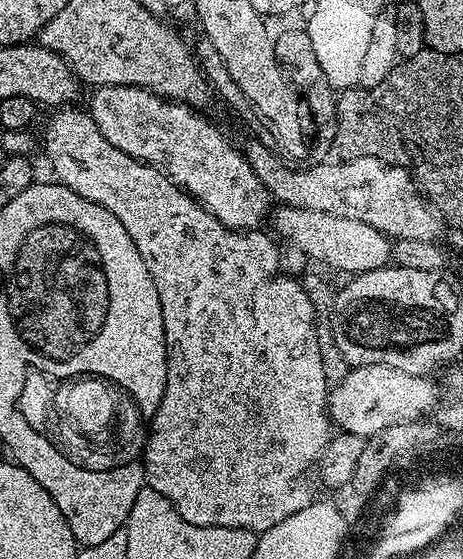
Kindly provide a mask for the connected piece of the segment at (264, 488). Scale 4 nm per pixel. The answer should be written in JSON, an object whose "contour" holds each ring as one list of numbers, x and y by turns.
{"contour":[[58,108,46,122,46,158,54,169,53,177,61,185,66,186,76,196,88,200,92,204,100,204,124,224,124,232,132,236,132,244,136,244,140,256,144,256,144,264,148,264,148,272,152,272,152,280,156,284,156,292,160,296,160,312,164,316,164,336,166,337,166,383,164,396,156,408,153,418,148,422,146,444,142,451,142,470,146,473,145,485,150,486,160,496,164,496,176,508,176,512,188,524,197,526,215,526,216,528,244,528,261,532,280,524,280,520,288,520,292,512,300,512,300,508,308,508,312,495,302,490,302,482,298,477,306,469,313,467,322,457,322,450,332,437,332,423,328,413,328,383,324,376,324,360,322,359,323,343,318,342,318,330,314,327,314,304,305,285,299,279,290,277,278,269,279,247,274,246,275,239,269,233,243,232,230,230,216,216,210,213,201,202,190,197,182,187,171,182,157,166,148,166,137,158,120,152,120,148,112,148,104,136,96,128,92,116,85,109]]}

